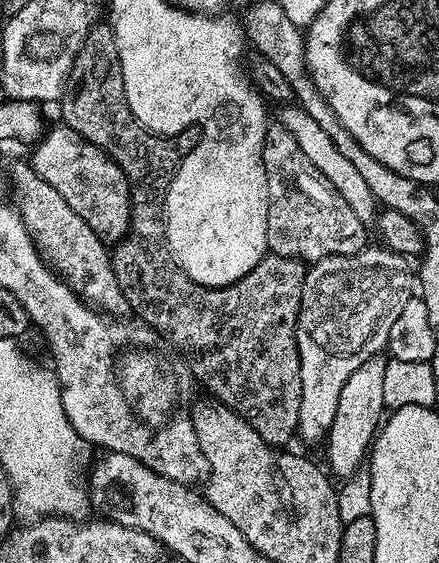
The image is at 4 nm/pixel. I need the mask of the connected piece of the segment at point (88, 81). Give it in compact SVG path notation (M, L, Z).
M98 22L91 33L87 33L87 41L83 41L83 49L79 49L75 57L59 106L60 122L100 151L106 151L129 182L129 232L112 248L111 258L115 281L119 281L119 289L123 291L130 312L146 327L154 327L180 351L194 380L200 386L202 383L216 402L247 421L263 441L278 449L284 448L288 444L285 442L297 435L299 421L301 362L297 359L297 314L303 297L306 264L286 255L266 253L247 277L226 287L204 287L181 271L165 239L165 192L169 190L173 174L183 157L203 142L203 131L196 126L168 137L155 135L133 116L123 89L123 69L115 45L115 33L108 22Z

